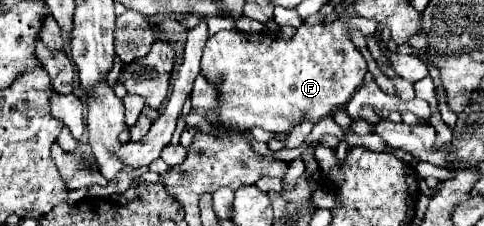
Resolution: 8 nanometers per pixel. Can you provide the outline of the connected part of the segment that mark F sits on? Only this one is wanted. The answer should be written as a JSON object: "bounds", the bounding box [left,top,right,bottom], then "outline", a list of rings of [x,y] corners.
{"bounds":[201,18,377,132],"outline":[[[343,18],[329,24],[317,24],[317,26],[299,26],[295,36],[291,40],[281,40],[277,36],[269,34],[243,34],[243,32],[217,32],[207,40],[203,60],[201,60],[201,72],[215,82],[223,94],[219,98],[219,122],[227,128],[263,128],[267,132],[291,132],[295,124],[301,120],[311,120],[313,124],[321,118],[333,114],[341,106],[349,102],[353,92],[361,86],[363,76],[367,74],[367,62],[361,58],[361,52],[355,48],[351,38],[347,36],[349,26],[355,26],[361,30],[363,36],[375,34],[377,22],[371,18]]]}

